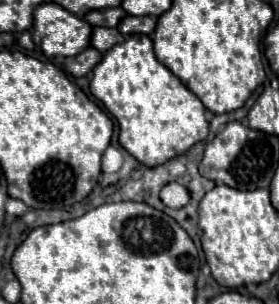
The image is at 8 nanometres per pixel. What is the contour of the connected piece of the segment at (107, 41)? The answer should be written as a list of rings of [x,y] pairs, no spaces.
[[[94,27],[92,31],[92,47],[98,49],[100,53],[106,53],[110,47],[122,43],[124,37],[118,29],[110,29],[110,27]]]

